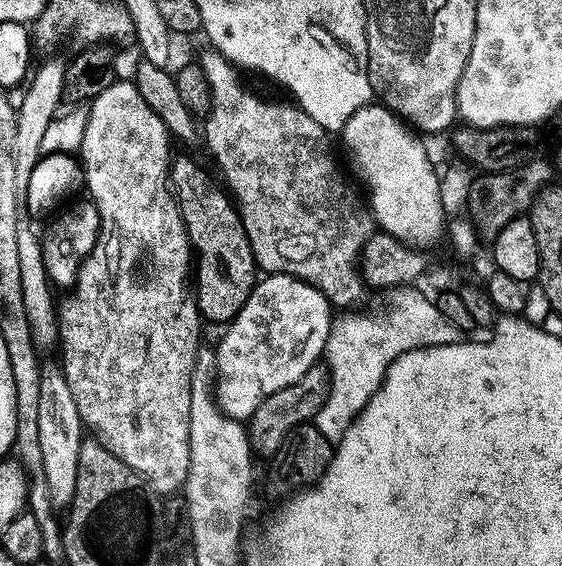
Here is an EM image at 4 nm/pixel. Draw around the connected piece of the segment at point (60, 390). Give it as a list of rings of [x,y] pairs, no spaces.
[[[46,366],[40,388],[39,431],[43,472],[49,487],[50,501],[57,511],[66,510],[76,492],[77,462],[85,438],[85,424],[60,368]]]

